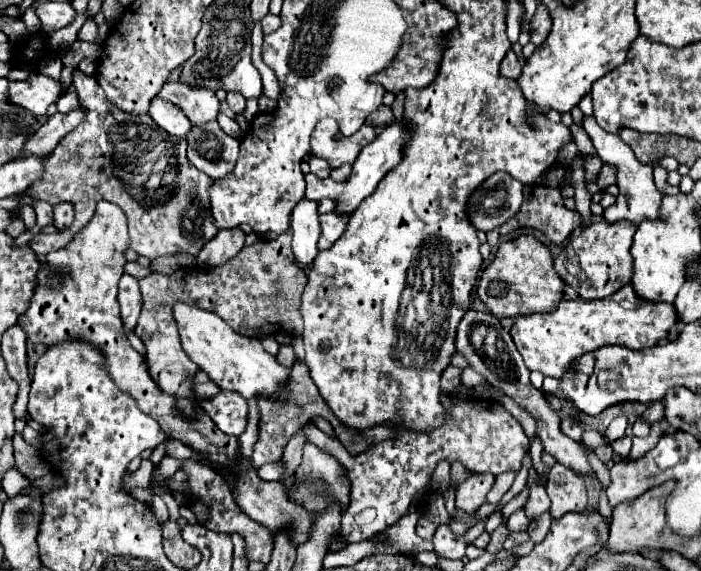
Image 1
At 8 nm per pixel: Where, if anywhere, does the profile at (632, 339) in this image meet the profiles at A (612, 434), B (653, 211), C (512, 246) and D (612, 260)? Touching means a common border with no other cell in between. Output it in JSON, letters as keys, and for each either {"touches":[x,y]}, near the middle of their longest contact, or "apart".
{"A":"apart","B":"apart","C":{"touches":[541,312]},"D":{"touches":[606,296]}}

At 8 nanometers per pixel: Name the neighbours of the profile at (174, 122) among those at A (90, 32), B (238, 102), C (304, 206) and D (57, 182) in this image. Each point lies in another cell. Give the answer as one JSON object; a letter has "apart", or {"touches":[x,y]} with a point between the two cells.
{"A":"apart","B":"apart","C":"apart","D":{"touches":[163,129]}}

